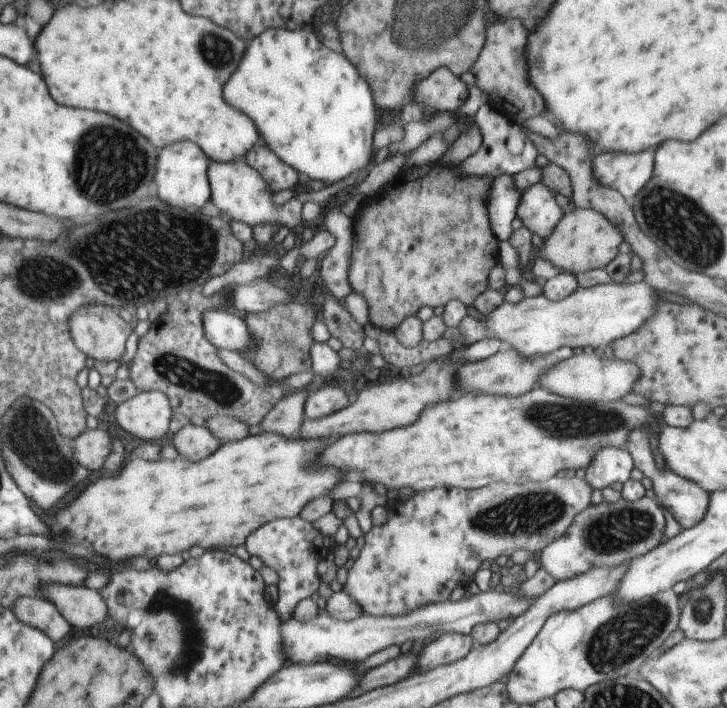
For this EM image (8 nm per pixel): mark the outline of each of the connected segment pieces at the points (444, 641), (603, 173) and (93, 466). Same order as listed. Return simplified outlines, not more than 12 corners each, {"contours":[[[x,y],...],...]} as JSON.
{"contours":[[[448,632],[420,651],[409,676],[462,660],[472,636]],[[654,149],[598,152],[600,186],[636,196],[652,178]],[[104,424],[72,442],[74,460],[100,470],[112,452]]]}

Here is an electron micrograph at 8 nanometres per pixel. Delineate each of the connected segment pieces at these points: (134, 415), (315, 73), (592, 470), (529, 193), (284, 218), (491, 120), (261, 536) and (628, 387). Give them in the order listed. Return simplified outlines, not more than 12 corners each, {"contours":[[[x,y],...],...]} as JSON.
{"contours":[[[140,391],[108,411],[120,428],[160,442],[173,413],[170,397]],[[266,30],[224,86],[300,176],[375,156],[368,80],[318,31]],[[604,446],[585,479],[602,490],[630,479],[634,461],[624,447]],[[542,183],[522,192],[516,216],[544,241],[567,211]],[[208,162],[212,203],[251,227],[302,222],[302,202],[274,204],[246,164]],[[480,106],[482,144],[458,176],[514,176],[538,150],[522,125]],[[298,515],[264,524],[244,545],[278,574],[282,622],[322,581],[324,535]],[[575,354],[540,388],[585,403],[620,401],[640,380],[628,360]]]}

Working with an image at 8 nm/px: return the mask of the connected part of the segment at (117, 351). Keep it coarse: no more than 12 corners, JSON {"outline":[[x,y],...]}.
{"outline":[[108,305],[70,318],[90,358],[119,361],[132,328]]}

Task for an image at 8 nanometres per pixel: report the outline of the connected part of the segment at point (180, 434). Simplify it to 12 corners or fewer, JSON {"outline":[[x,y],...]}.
{"outline":[[206,426],[174,433],[178,457],[198,462],[222,443]]}

